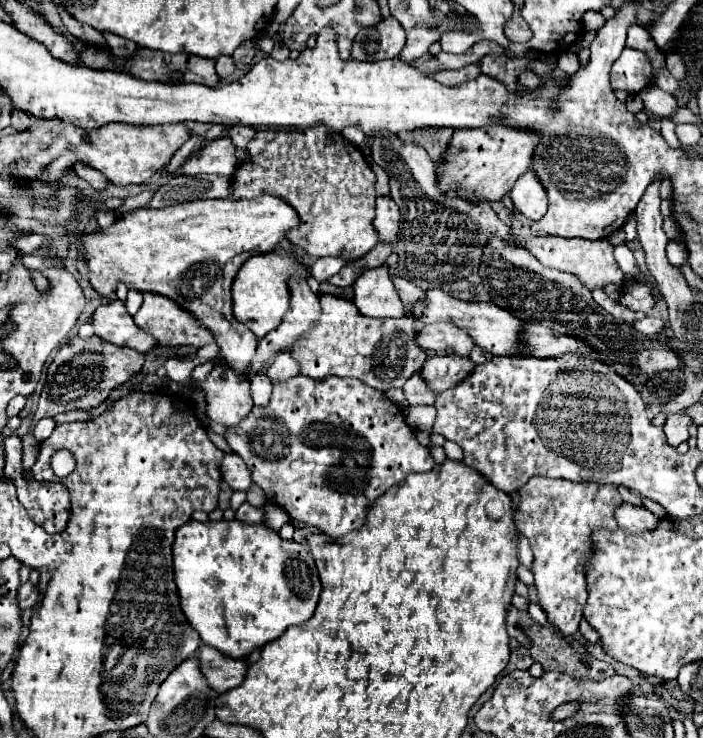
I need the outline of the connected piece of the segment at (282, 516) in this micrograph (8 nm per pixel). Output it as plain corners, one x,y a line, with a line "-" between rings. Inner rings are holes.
273,501
265,503
265,505
263,505
263,511
265,511
265,523
267,523
269,529
273,529
275,533
279,533
281,525
289,521
289,515
287,515
277,503
273,503

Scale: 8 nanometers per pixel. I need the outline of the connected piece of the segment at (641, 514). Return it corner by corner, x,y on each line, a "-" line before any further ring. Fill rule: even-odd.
623,503
615,515
617,515
619,527
631,535
653,531
661,523
661,519
655,517
651,511
647,511
643,507
633,507
629,503

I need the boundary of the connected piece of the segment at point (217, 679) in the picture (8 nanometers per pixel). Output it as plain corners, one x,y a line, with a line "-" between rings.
209,645
199,647
199,661
209,685
215,687
219,693
239,687
245,681
245,673
249,669
245,659
225,657

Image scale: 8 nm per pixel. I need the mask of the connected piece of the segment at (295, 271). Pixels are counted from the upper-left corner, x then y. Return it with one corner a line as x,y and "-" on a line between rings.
285,243
279,245
275,251
255,255
245,261
243,269
239,269
235,281
233,281
233,305
235,305
235,317
243,321
257,339
265,337
271,329
279,325
287,309
291,307
291,291
289,291
289,279
293,277
309,277
307,265
293,253
299,251
297,245

